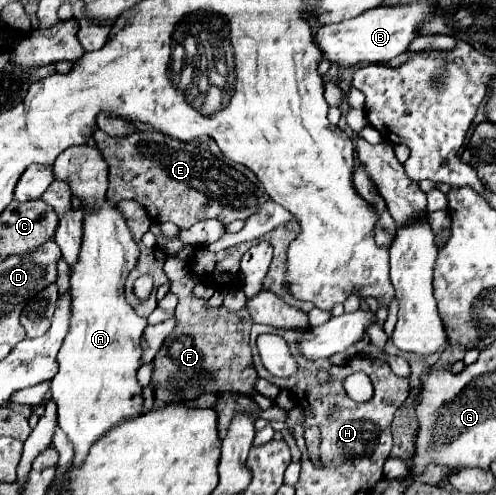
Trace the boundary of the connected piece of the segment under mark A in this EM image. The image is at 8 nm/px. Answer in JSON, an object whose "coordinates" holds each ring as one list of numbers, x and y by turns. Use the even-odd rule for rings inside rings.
{"coordinates":[[111,201,105,203,89,203,83,209,83,241,77,263,71,267,71,319,69,319,69,333,59,349,57,363,59,371,51,381,53,401,57,403,59,411,59,427,67,433,67,437,75,445,75,465,81,465,89,447,101,439,113,425,139,415,143,397,141,385,137,383,137,369,141,367,141,345,139,337,147,327,147,319,137,317,133,307,127,305,123,295,123,283,131,269,137,265,141,251,133,233,127,227,125,217]]}

